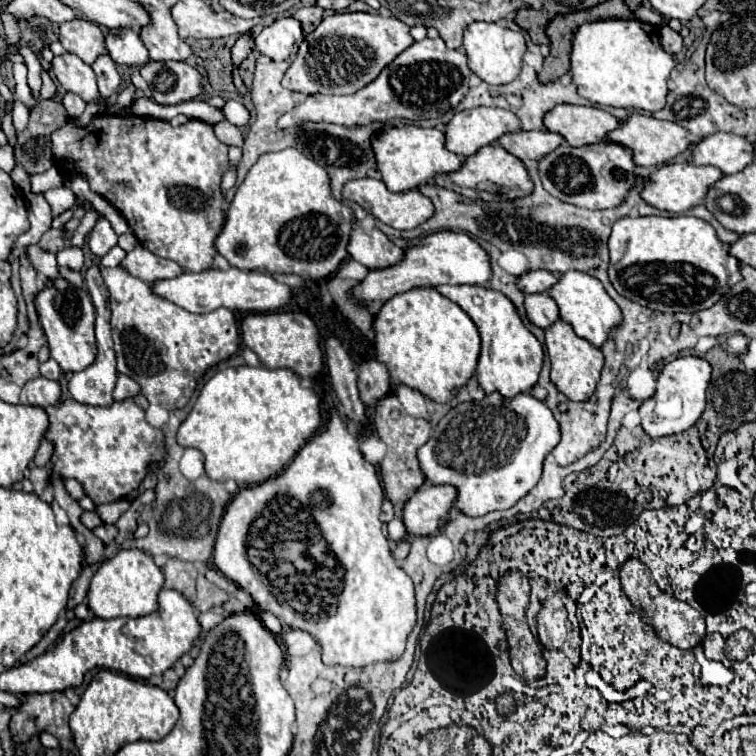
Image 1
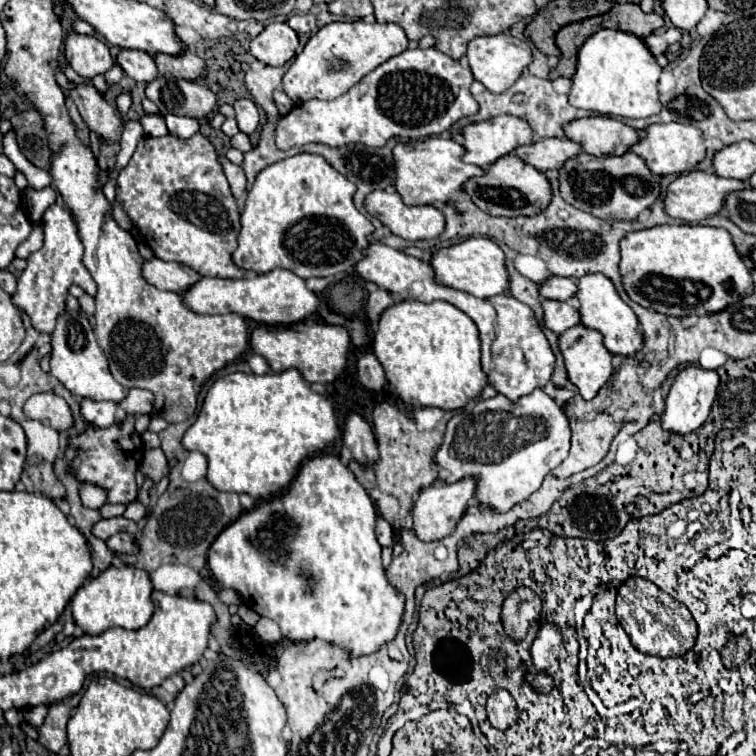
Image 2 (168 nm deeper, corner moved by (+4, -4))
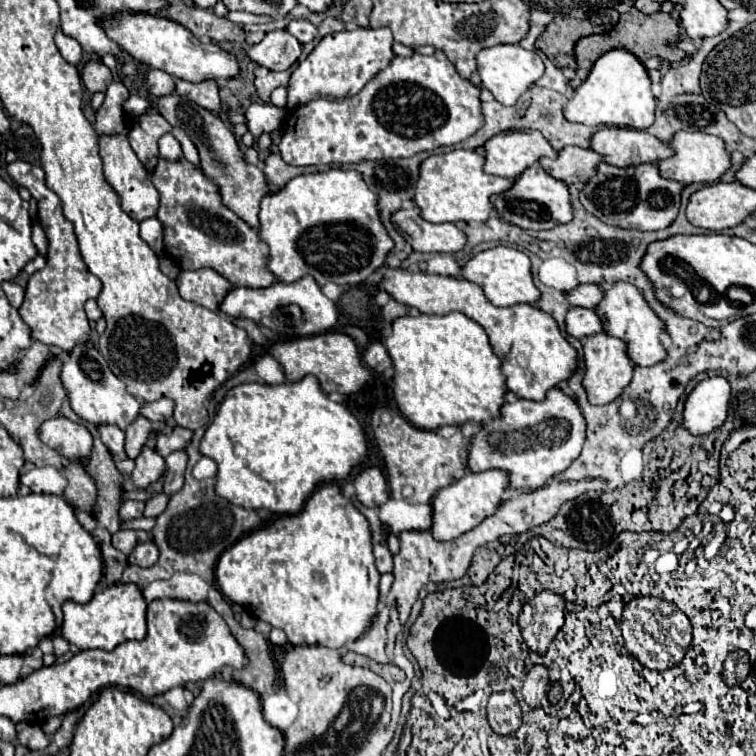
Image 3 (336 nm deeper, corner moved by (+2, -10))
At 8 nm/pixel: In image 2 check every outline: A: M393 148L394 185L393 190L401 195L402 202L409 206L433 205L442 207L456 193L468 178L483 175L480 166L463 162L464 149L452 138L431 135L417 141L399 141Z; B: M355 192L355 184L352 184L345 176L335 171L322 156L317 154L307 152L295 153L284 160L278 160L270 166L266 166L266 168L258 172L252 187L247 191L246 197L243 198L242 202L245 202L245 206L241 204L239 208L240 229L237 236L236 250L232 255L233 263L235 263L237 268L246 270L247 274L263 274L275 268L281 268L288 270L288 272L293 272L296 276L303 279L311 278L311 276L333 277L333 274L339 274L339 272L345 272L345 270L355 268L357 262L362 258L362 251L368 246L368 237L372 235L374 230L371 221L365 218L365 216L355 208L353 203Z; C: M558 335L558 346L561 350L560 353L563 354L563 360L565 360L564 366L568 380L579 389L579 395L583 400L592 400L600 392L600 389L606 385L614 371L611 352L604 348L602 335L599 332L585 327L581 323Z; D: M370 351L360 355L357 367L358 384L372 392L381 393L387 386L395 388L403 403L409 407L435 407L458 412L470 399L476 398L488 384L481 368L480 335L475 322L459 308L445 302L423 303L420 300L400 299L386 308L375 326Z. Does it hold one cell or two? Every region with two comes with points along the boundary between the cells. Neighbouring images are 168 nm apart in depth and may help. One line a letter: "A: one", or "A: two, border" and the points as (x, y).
A: one
B: one
C: one
D: two, border (369, 351), (380, 363), (388, 385)

